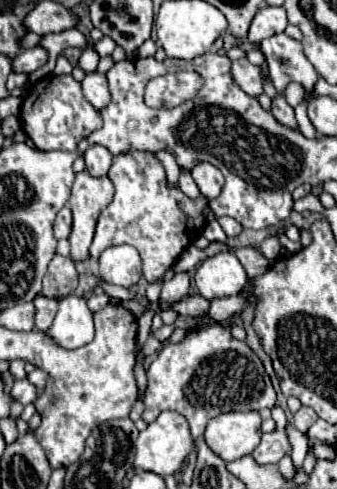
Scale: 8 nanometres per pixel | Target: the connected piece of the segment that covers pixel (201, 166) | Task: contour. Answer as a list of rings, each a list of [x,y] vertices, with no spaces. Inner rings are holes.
[[[198,162],[190,172],[192,172],[192,178],[198,184],[200,192],[208,200],[212,200],[212,198],[216,198],[220,194],[222,184],[224,184],[224,176],[216,166],[212,166],[208,162]]]

